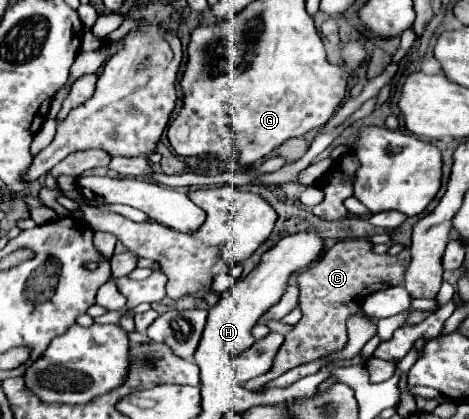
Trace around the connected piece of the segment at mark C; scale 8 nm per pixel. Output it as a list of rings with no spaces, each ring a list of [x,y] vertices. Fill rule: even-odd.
[[[343,239],[337,241],[331,249],[323,253],[319,261],[299,273],[299,309],[303,317],[299,323],[285,335],[285,343],[281,345],[277,357],[273,359],[273,367],[251,381],[245,383],[249,391],[263,389],[269,381],[277,379],[279,375],[287,373],[293,367],[303,363],[321,359],[345,347],[347,343],[347,319],[351,315],[361,315],[361,299],[369,293],[401,285],[403,273],[409,265],[409,251],[403,249],[399,255],[379,255],[373,251],[371,241],[367,239]]]

